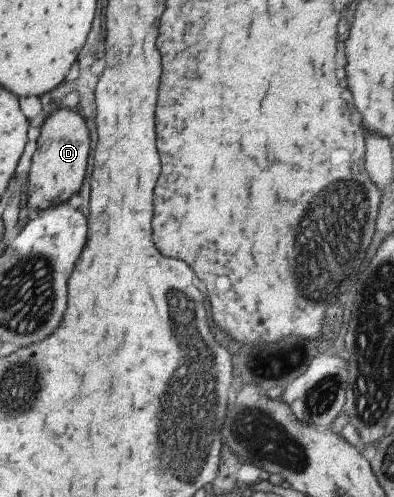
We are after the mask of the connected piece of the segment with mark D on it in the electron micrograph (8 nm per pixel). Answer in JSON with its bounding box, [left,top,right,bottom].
[25,107,93,213]

